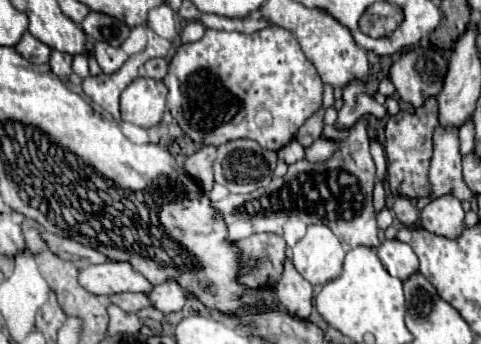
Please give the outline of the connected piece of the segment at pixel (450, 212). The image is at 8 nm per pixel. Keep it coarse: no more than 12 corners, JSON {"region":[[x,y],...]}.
{"region":[[441,196],[421,210],[421,226],[459,238],[465,212],[455,196]]}

